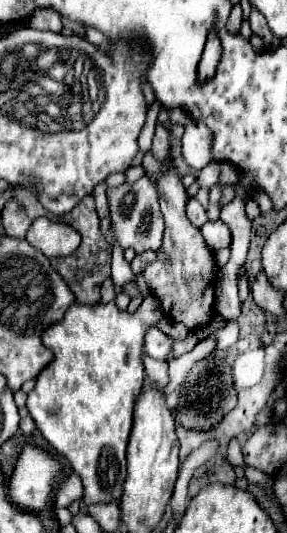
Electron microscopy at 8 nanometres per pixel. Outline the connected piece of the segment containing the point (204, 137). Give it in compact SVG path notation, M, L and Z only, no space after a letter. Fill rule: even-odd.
M189 121L183 135L183 157L187 165L193 169L203 169L211 163L211 147L213 147L213 131L205 127L205 123Z

